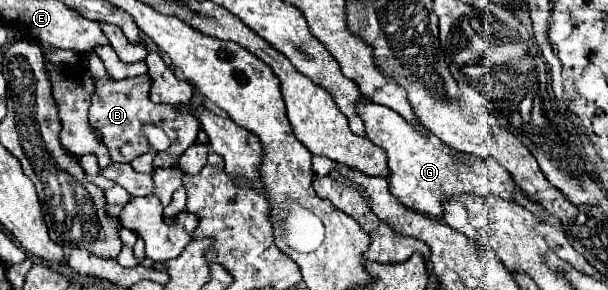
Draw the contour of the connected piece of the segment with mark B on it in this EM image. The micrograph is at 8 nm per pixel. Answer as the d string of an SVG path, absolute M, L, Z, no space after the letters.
M86 54L86 66L90 68L92 76L96 78L96 96L92 98L90 104L90 126L96 128L104 140L104 144L110 150L112 162L122 164L122 162L132 162L140 154L140 126L142 124L154 124L160 126L168 138L170 138L170 148L166 152L158 152L154 156L154 168L168 168L176 164L176 158L196 142L196 134L200 130L200 122L196 114L184 106L184 104L154 104L148 98L150 90L150 76L134 76L134 78L124 78L124 80L110 80L106 78L102 62L96 58L96 54Z

